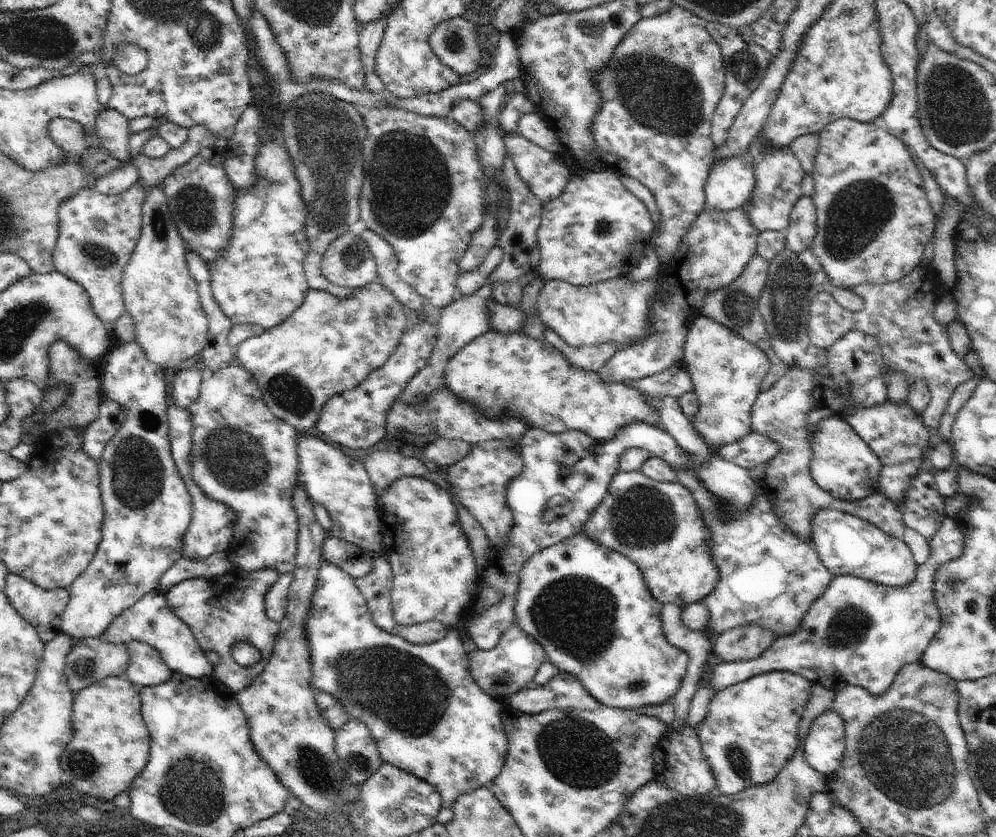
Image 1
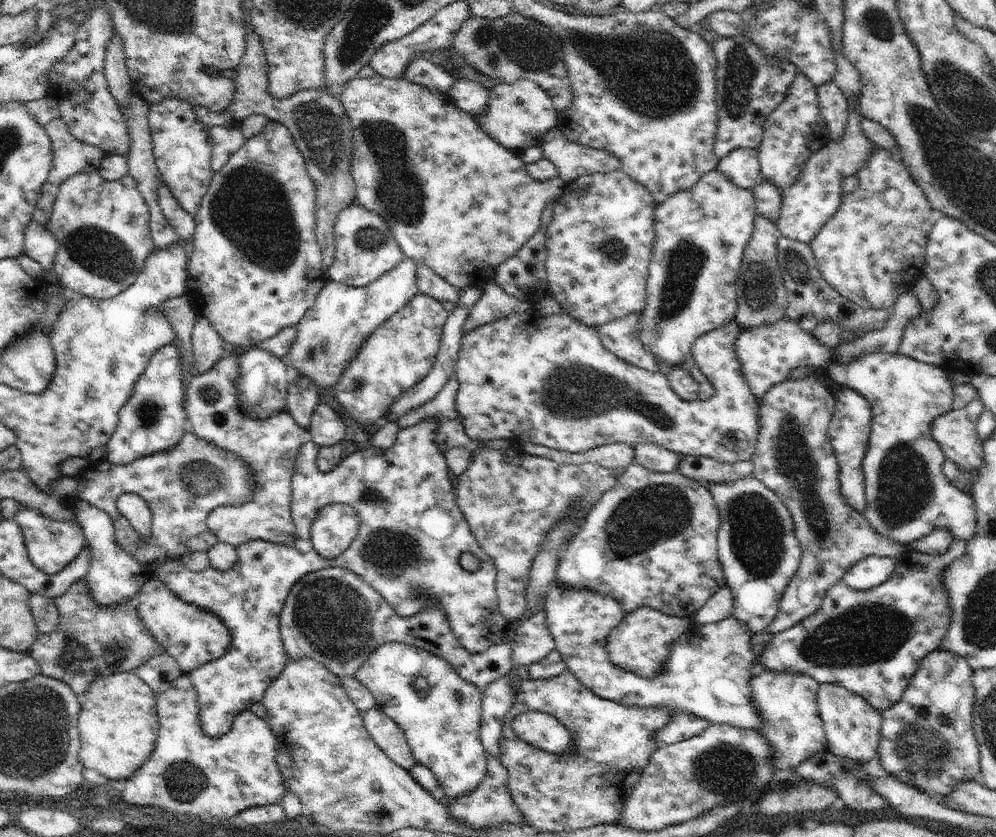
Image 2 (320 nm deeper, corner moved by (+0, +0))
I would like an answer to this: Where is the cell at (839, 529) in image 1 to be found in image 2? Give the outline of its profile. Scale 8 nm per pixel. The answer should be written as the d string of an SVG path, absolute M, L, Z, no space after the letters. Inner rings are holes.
M872 555L858 561L844 574L840 582L854 590L868 590L886 582L894 572L898 560L896 557Z

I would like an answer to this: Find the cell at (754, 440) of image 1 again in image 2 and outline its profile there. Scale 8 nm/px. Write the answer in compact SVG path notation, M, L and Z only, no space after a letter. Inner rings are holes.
M686 455L686 458L678 461L676 471L710 488L715 484L730 484L750 476L753 474L753 468L751 460L730 464L711 458Z

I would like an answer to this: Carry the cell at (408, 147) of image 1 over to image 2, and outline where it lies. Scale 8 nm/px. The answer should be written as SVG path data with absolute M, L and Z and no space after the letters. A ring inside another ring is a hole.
M380 75L367 78L354 78L342 86L342 93L335 94L343 105L346 114L350 117L353 126L352 156L350 172L356 183L356 202L363 204L365 209L377 212L383 216L391 226L393 235L396 237L402 252L408 259L415 260L418 264L426 265L436 274L439 274L451 285L460 290L476 287L480 288L488 281L492 281L495 270L507 260L510 260L532 238L539 229L541 214L548 205L561 198L566 183L558 176L548 180L537 181L527 171L527 162L522 160L521 155L506 150L501 144L494 142L467 112L464 112L452 97L446 92L428 90L428 87L410 82L403 76L398 78L386 78Z

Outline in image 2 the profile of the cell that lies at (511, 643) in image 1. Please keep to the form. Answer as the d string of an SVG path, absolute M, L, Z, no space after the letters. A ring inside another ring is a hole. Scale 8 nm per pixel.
M545 610L533 612L529 618L515 630L512 640L511 663L514 667L530 666L546 658L556 643L546 622Z

